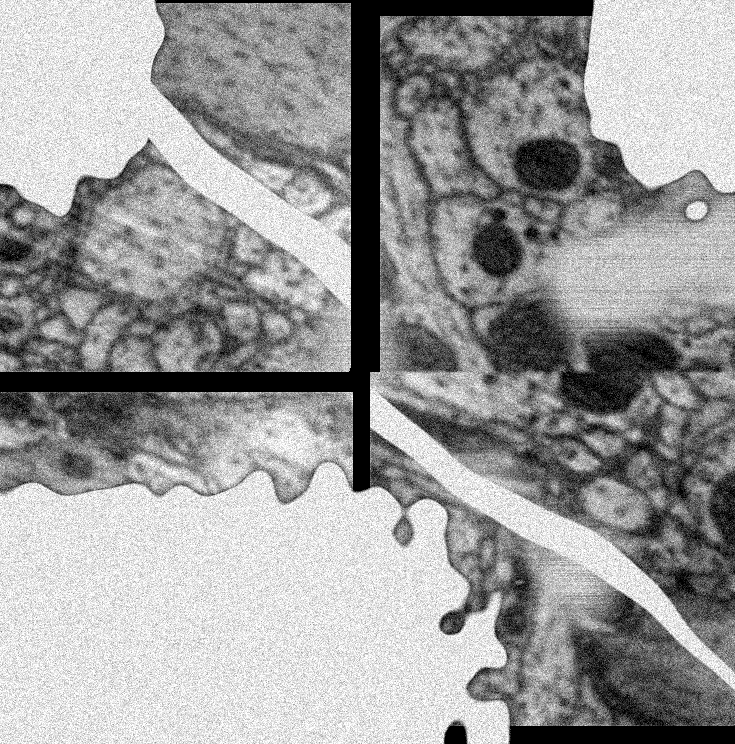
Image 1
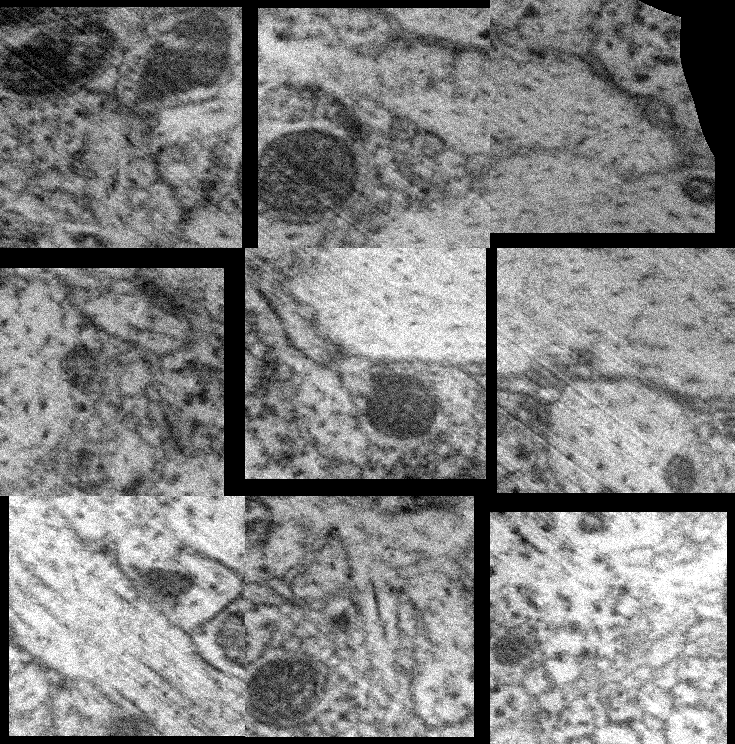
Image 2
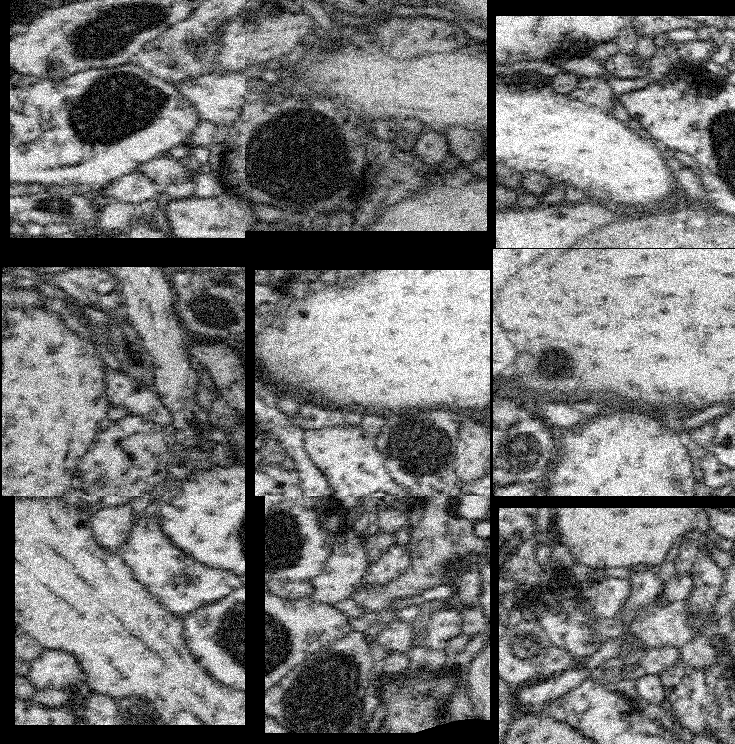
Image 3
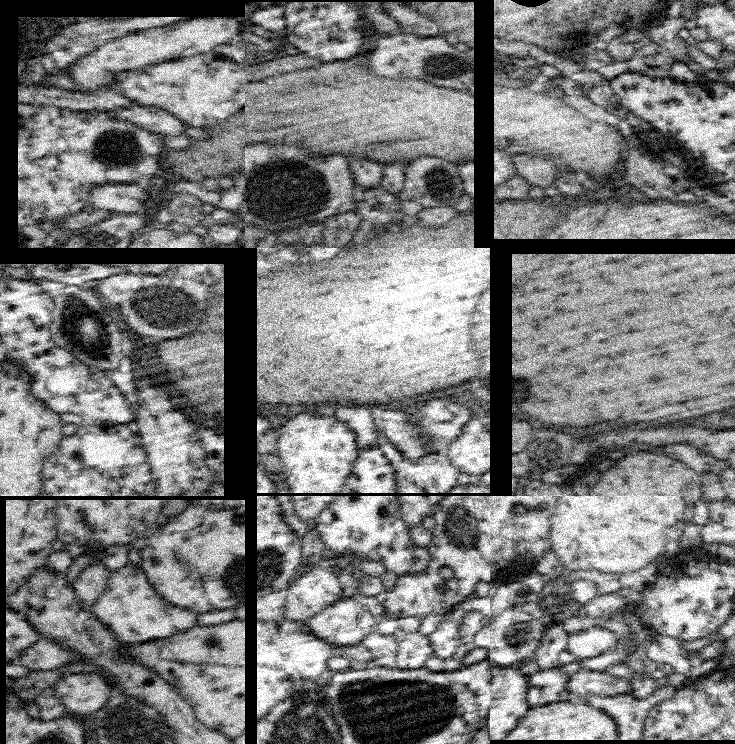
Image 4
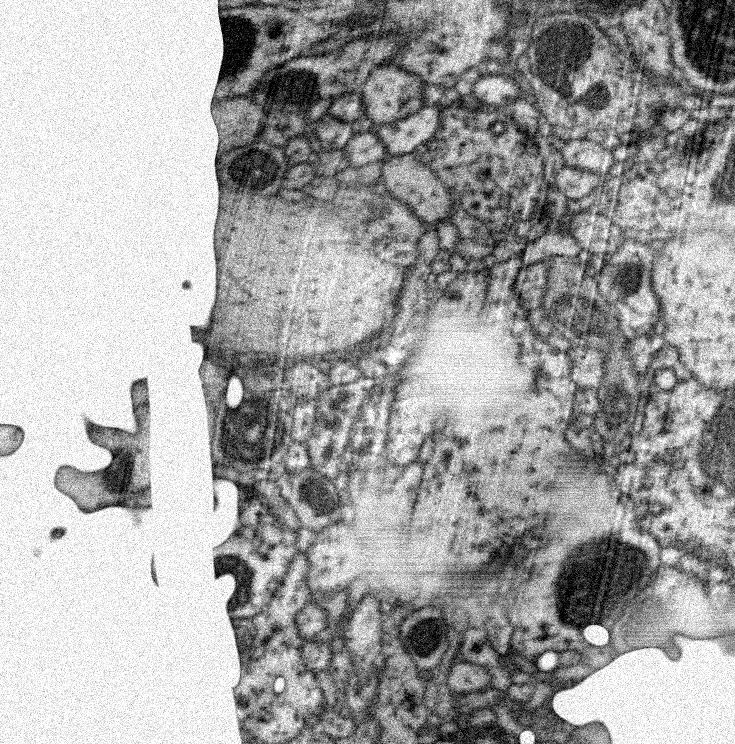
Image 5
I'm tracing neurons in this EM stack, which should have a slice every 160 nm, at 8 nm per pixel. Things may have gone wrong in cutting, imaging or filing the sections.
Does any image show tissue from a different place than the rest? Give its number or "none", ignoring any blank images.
none

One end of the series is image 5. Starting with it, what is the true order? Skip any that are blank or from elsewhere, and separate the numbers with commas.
5, 2, 3, 1, 4

